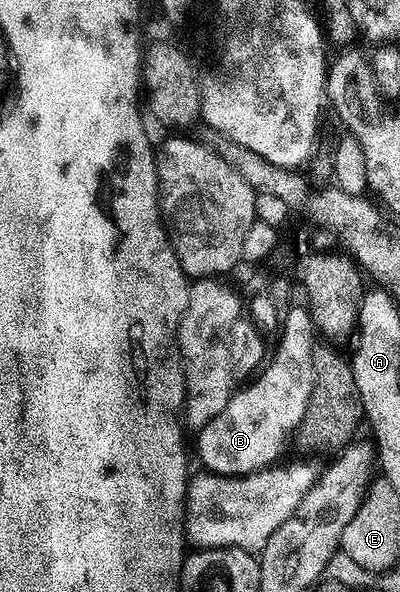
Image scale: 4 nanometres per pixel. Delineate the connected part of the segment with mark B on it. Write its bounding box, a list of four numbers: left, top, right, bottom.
[198,306,316,477]

